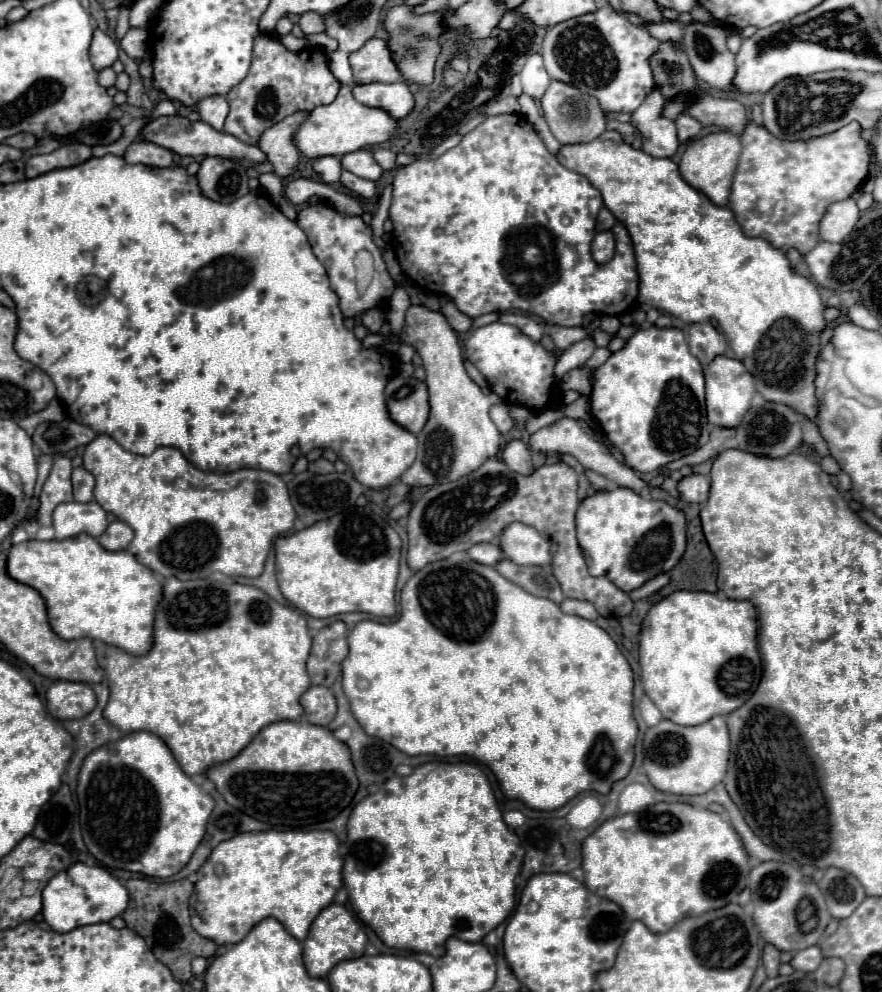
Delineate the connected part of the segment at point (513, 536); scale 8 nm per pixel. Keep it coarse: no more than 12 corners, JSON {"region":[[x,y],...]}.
{"region":[[509,524],[501,548],[519,566],[549,566],[551,542]]}

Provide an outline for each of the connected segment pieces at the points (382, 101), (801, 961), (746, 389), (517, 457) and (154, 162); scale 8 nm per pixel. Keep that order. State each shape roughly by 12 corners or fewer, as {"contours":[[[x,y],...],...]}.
{"contours":[[[405,82],[365,84],[353,96],[403,120],[415,108]],[[819,948],[797,952],[791,960],[795,970],[811,974],[819,968]],[[727,356],[705,368],[707,420],[737,428],[753,376]],[[519,440],[509,442],[501,458],[513,472],[535,470],[531,452]],[[133,142],[129,164],[151,168],[173,166],[169,150],[153,142]]]}

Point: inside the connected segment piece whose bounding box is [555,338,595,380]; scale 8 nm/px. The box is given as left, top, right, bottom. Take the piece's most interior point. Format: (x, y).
(576, 355)

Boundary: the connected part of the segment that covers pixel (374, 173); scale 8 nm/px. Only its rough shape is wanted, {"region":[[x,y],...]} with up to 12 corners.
{"region":[[367,148],[341,158],[345,170],[377,182],[381,166]]}

